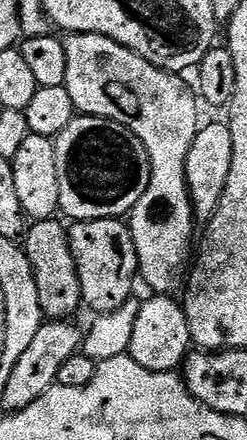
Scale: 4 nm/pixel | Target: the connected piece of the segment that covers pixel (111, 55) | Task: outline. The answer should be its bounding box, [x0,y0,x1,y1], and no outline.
[64,33,198,295]

